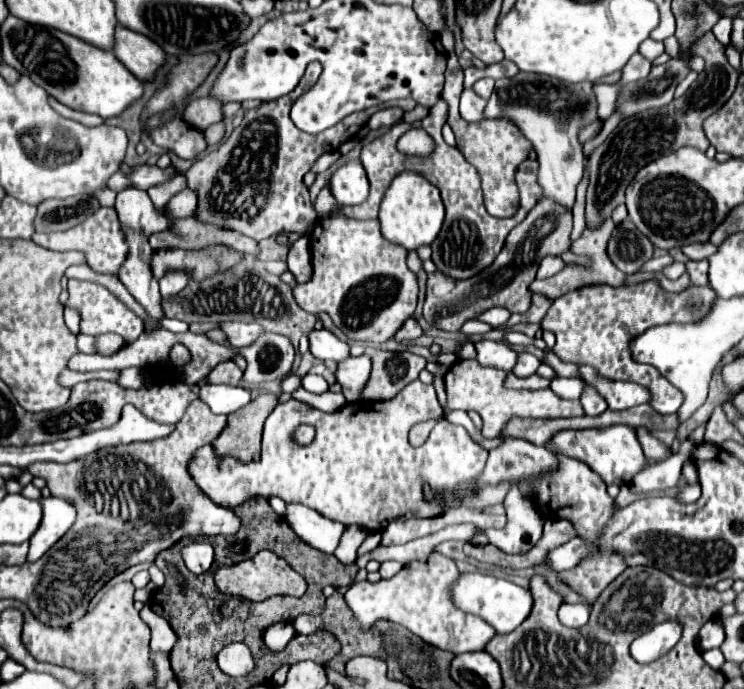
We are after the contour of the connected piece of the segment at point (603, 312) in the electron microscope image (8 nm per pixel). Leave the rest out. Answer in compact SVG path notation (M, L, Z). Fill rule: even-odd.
M656 279L624 287L590 285L556 299L542 319L542 329L550 329L556 335L556 345L552 351L556 357L560 357L560 361L590 365L602 379L640 383L650 391L650 407L660 415L672 415L680 409L684 396L674 389L674 385L668 385L668 381L656 373L656 369L636 363L628 345L634 337L654 325L702 321L712 311L714 301L716 293L710 285L690 285L680 293L660 289Z

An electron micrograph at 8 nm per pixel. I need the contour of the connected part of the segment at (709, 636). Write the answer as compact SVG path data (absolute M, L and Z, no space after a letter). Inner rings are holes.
M720 619L708 621L708 623L700 629L698 647L700 647L702 651L708 651L708 649L714 649L714 647L720 647L722 643L724 643L724 627L722 627L722 621L720 621Z

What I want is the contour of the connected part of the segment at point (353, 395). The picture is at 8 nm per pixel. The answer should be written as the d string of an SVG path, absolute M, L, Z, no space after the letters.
M366 355L348 357L338 363L336 381L342 385L342 395L348 403L360 399L360 389L368 381L368 373L372 369L372 361Z

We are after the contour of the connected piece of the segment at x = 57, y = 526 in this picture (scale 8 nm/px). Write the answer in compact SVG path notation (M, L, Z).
M42 497L42 521L30 539L28 561L38 561L74 523L76 509L58 497Z

